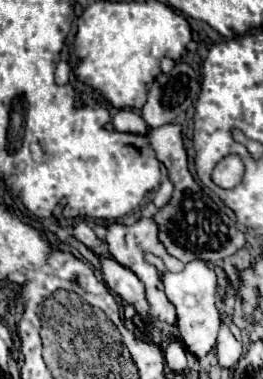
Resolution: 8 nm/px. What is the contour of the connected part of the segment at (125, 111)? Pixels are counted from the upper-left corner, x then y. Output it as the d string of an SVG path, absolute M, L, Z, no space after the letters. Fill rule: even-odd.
M121 108L115 116L113 116L113 126L119 132L133 132L133 134L147 134L147 124L143 122L143 118L131 110L131 108Z

